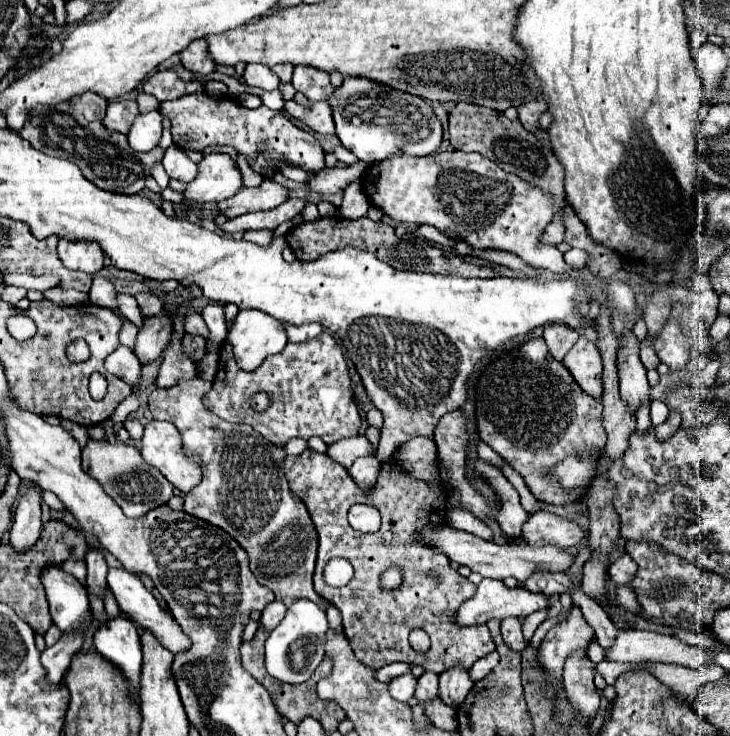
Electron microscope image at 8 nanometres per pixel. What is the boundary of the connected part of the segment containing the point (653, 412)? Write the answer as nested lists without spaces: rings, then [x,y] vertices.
[[[658,401],[658,407],[652,407],[650,409],[650,419],[652,419],[652,425],[660,425],[668,419],[668,407],[664,401]]]

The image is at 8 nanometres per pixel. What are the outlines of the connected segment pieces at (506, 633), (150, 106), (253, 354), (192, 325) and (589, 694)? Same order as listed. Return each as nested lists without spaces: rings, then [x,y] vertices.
[[[508,617],[502,621],[502,637],[504,637],[504,643],[514,649],[514,651],[524,651],[526,643],[524,643],[524,637],[522,637],[522,629],[520,629],[520,619],[516,617]]]
[[[138,93],[136,103],[138,103],[140,113],[150,113],[150,111],[156,111],[156,109],[158,109],[158,105],[160,105],[160,103],[156,101],[156,97],[152,97],[152,95],[148,95],[148,93]]]
[[[246,309],[246,311],[240,311],[234,319],[234,323],[228,327],[226,343],[232,347],[236,365],[242,371],[254,371],[258,365],[262,365],[262,361],[268,355],[280,353],[286,347],[288,339],[286,339],[286,331],[284,331],[280,321],[276,321],[274,317],[268,317],[266,313],[260,313],[256,309],[252,309],[252,311]]]
[[[190,311],[186,315],[186,333],[190,333],[190,335],[202,335],[202,337],[210,339],[210,333],[208,333],[208,327],[206,327],[204,319],[198,313],[194,313],[194,311]]]
[[[586,649],[574,651],[564,665],[564,689],[568,699],[592,719],[600,707],[600,693],[594,687],[594,669],[596,665],[588,659]]]

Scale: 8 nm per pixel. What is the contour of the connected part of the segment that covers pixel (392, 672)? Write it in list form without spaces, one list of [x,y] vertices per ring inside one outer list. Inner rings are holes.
[[[395,662],[379,670],[375,670],[374,677],[381,682],[388,683],[394,677],[407,673],[410,670],[411,666],[408,665],[407,663]]]

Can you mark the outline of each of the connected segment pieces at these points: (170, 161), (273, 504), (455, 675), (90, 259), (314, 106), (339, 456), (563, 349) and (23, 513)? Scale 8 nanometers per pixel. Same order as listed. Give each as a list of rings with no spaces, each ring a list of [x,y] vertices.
[[[176,145],[166,149],[161,163],[164,165],[164,169],[166,169],[170,179],[178,179],[182,183],[190,183],[196,177],[196,163],[190,159],[188,163],[187,155]]]
[[[196,377],[190,381],[180,381],[172,389],[154,389],[148,399],[152,417],[160,419],[160,421],[174,423],[182,433],[184,449],[190,455],[198,455],[202,459],[202,483],[198,487],[194,487],[184,497],[184,511],[228,531],[240,543],[240,547],[246,549],[246,553],[250,557],[250,569],[252,569],[254,577],[258,579],[258,583],[268,587],[276,595],[276,599],[282,601],[286,607],[290,607],[292,601],[302,599],[302,597],[316,601],[320,607],[324,607],[324,603],[320,603],[320,597],[312,587],[312,573],[314,573],[316,549],[318,549],[318,533],[316,533],[316,527],[310,519],[306,505],[288,487],[288,481],[286,481],[286,475],[282,469],[286,451],[282,447],[276,447],[270,441],[266,441],[252,427],[246,427],[246,425],[236,427],[236,425],[220,419],[212,411],[204,409],[202,395],[210,387],[212,387],[210,381]]]
[[[450,669],[448,673],[440,675],[440,699],[448,707],[458,707],[468,691],[472,689],[472,679],[466,669]]]
[[[60,239],[58,255],[60,255],[60,261],[64,263],[64,267],[74,269],[74,271],[84,271],[88,275],[94,275],[94,273],[102,271],[102,267],[104,267],[104,253],[102,253],[100,245],[96,245],[96,243],[88,243],[88,241],[72,243],[72,241]]]
[[[286,101],[286,103],[284,103],[284,111],[286,111],[290,117],[294,117],[294,119],[306,123],[306,125],[308,125],[312,131],[316,131],[316,133],[322,133],[322,135],[334,133],[332,111],[328,109],[328,103],[326,103],[326,101],[316,101],[316,103],[310,101],[308,107],[298,105],[298,103],[294,103],[294,101]]]
[[[356,435],[356,437],[348,437],[344,441],[338,441],[336,445],[328,447],[328,455],[340,463],[344,469],[350,469],[350,465],[354,463],[356,457],[360,455],[368,455],[372,451],[372,445],[368,443],[366,437]]]
[[[546,325],[546,329],[544,329],[544,341],[550,349],[550,355],[556,361],[564,359],[564,355],[572,349],[572,345],[578,341],[578,337],[580,337],[580,333],[566,325]]]
[[[28,489],[20,497],[14,513],[14,525],[10,529],[10,545],[14,547],[14,551],[24,553],[40,539],[40,531],[42,531],[40,495],[36,493],[36,489]]]

